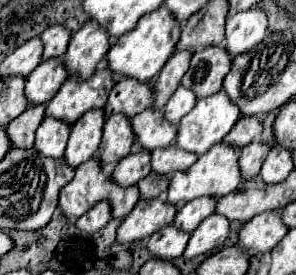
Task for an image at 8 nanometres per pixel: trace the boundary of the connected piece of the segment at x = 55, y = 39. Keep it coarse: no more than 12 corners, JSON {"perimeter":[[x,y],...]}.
{"perimeter":[[50,26],[40,36],[42,60],[58,58],[66,52],[70,32]]}

